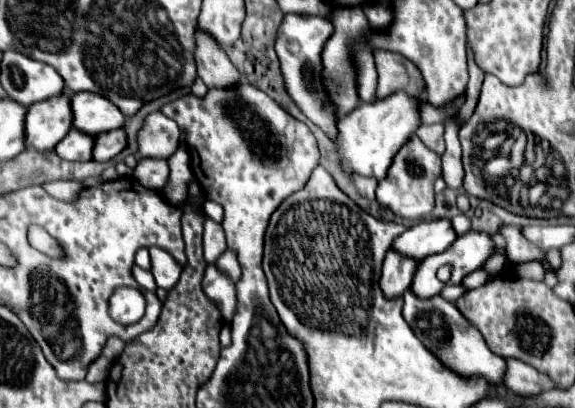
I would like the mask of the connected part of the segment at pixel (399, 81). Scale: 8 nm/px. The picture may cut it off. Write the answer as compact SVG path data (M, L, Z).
M377 51L375 53L375 65L379 73L379 87L377 97L385 99L397 91L405 91L413 99L427 99L427 85L425 79L407 57L401 53L391 51Z

